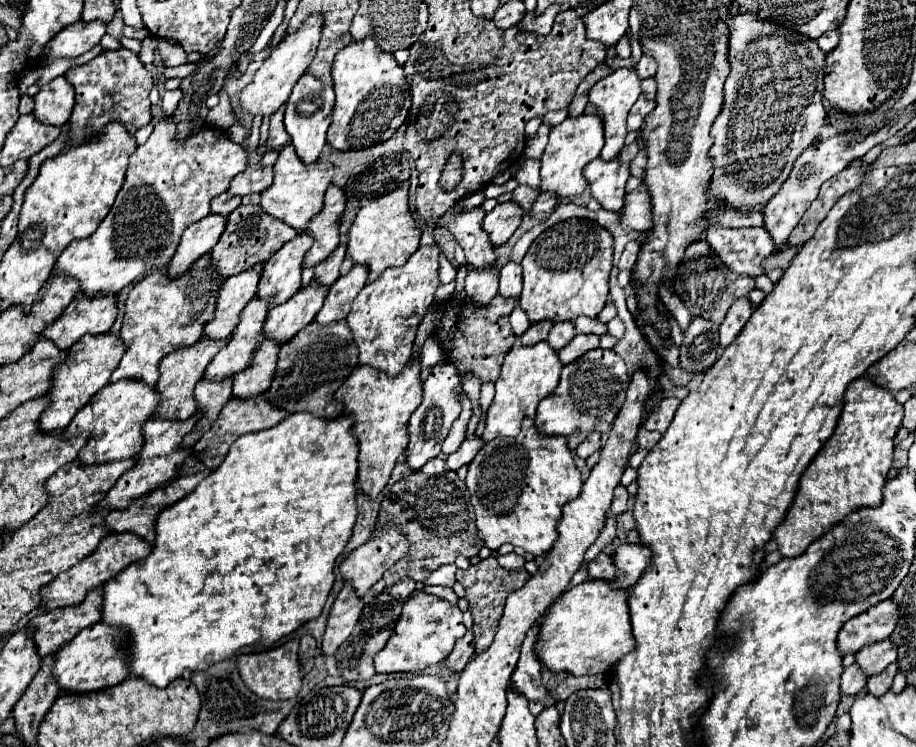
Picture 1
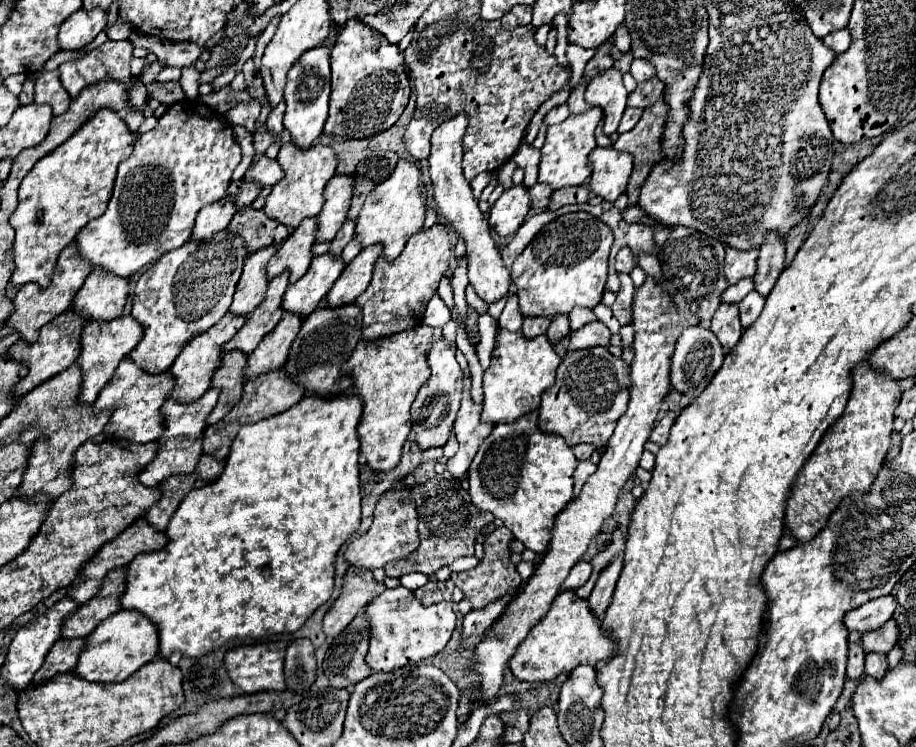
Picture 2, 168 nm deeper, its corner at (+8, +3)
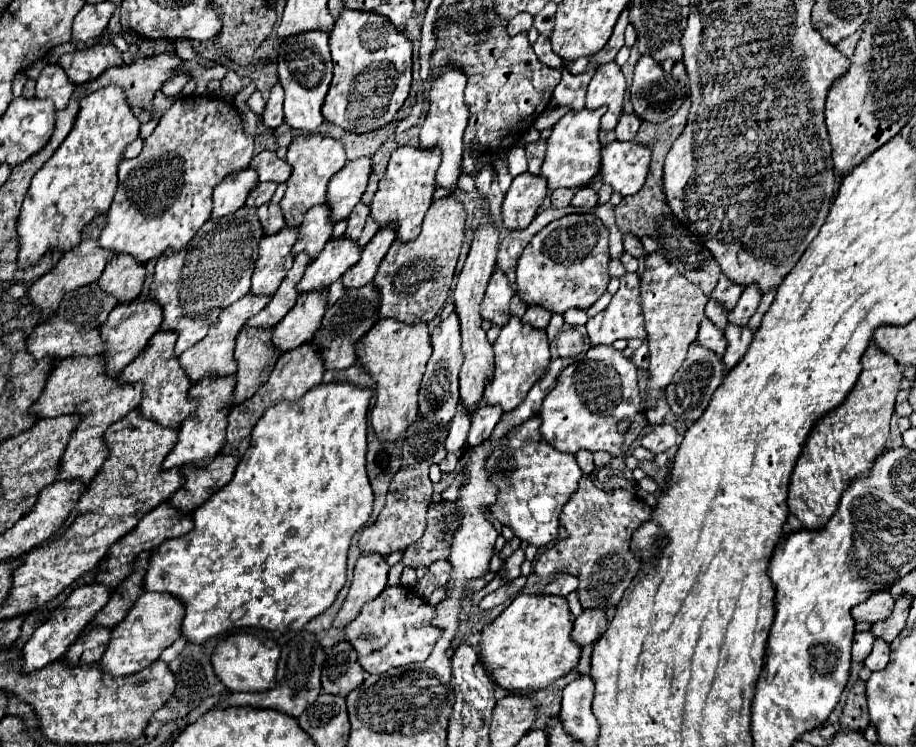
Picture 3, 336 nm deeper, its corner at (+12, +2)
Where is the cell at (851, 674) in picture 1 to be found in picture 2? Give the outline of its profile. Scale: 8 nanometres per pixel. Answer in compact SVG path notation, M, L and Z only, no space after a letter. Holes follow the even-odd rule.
M855 642L849 646L849 662L847 662L847 678L857 680L863 676L865 668L865 650L861 642Z

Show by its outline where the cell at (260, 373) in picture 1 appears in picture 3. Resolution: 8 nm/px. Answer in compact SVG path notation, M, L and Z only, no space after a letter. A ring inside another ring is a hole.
M319 291L319 295L299 295L293 309L273 327L273 349L287 353L311 339L315 327L319 327L319 319L323 317L325 303L325 291Z

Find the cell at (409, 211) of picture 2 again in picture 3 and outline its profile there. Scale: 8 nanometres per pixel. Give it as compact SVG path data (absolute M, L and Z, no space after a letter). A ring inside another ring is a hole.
M399 147L393 151L387 171L379 181L379 189L371 201L369 217L377 221L379 227L395 225L397 241L409 243L421 233L423 217L431 205L435 193L435 173L439 167L439 151L423 151L419 147Z

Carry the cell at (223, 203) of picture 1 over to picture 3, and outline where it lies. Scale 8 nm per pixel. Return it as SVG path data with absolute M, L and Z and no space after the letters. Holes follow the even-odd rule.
M257 183L257 187L251 189L245 205L247 205L247 207L259 207L259 205L263 205L263 203L269 203L271 195L275 193L275 189L277 189L275 183Z

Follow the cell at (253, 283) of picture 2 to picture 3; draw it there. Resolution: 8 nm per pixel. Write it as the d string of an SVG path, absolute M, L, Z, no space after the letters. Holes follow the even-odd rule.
M299 228L283 229L277 235L263 237L259 243L259 257L251 275L253 295L273 295L279 289L287 267L291 267L291 247L297 241Z

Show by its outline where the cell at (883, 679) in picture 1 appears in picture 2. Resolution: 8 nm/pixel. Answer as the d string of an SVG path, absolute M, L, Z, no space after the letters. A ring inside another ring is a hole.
M867 654L867 660L865 660L865 674L867 676L873 676L873 678L883 678L887 672L887 656L885 654Z

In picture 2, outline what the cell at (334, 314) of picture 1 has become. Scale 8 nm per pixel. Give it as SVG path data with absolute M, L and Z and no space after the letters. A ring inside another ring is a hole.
M365 246L347 264L347 268L343 270L339 280L333 284L333 288L327 294L327 302L331 308L351 304L361 292L365 292L365 288L371 282L375 262L381 256L381 250L383 250L381 246Z

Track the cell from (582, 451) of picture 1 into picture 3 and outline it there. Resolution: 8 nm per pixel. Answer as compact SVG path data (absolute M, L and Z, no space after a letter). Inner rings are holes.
M577 451L575 457L577 457L577 463L579 463L579 467L581 467L583 473L593 473L595 471L593 453L591 451Z

